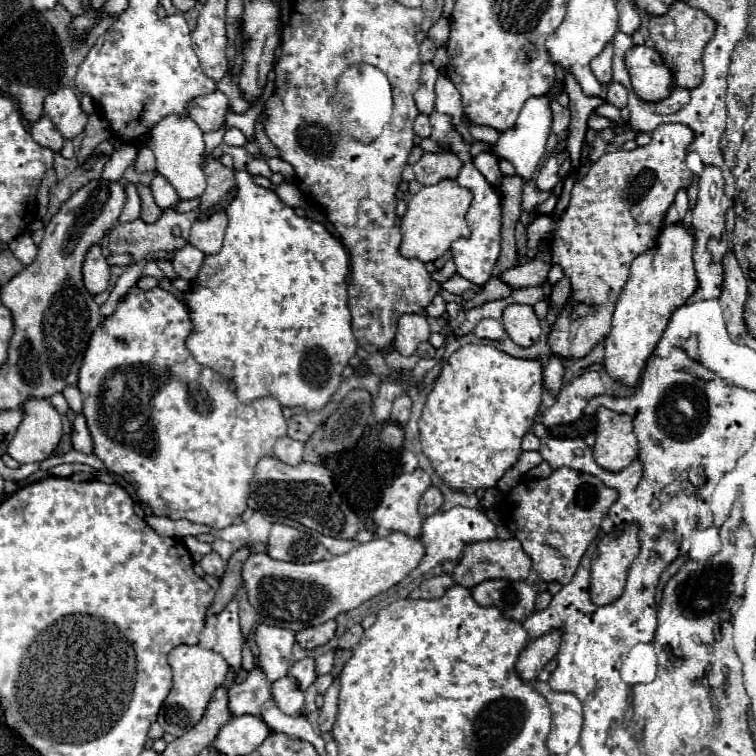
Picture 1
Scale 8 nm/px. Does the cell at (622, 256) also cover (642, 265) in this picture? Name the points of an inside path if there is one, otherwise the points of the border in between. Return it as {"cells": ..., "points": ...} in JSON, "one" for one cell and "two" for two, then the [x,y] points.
{"cells":"two","points":[[607,337],[611,331],[611,322],[616,303],[630,276],[632,261],[638,255],[642,255],[642,253],[656,247],[658,235],[665,225]]}

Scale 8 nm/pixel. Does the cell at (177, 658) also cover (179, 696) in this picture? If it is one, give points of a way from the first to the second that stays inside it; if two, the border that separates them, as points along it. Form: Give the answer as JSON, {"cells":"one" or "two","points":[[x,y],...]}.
{"cells":"one","points":[[181,683]]}

